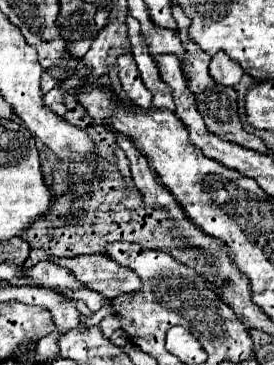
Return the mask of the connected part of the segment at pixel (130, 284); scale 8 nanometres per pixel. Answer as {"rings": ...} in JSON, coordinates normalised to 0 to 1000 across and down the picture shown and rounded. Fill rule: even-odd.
{"rings":[[[117,682],[109,704],[88,715],[80,732],[117,732],[117,721],[146,715],[190,715],[219,732],[241,732],[285,775],[307,786],[372,803],[387,819],[409,819],[438,803],[482,803],[511,792],[511,764],[460,732],[438,732],[431,721],[401,715],[380,699],[285,699],[255,710],[204,710],[146,682]]]}

